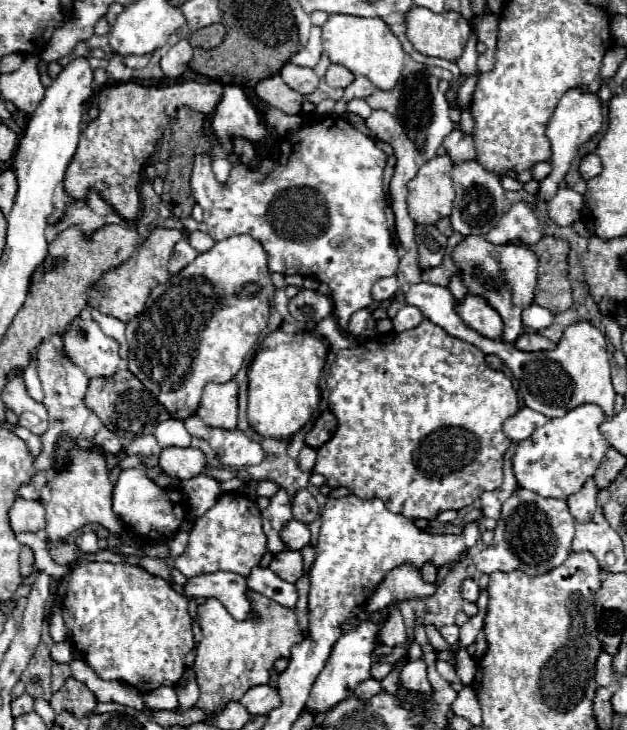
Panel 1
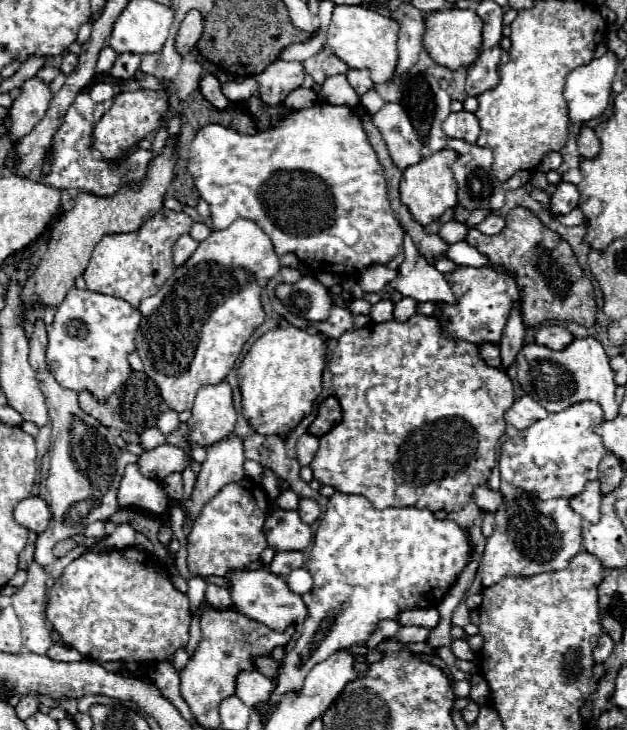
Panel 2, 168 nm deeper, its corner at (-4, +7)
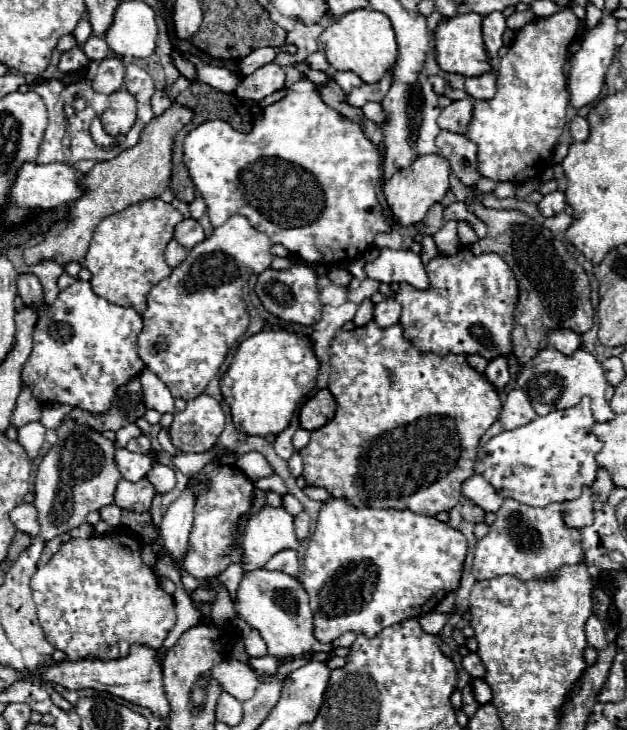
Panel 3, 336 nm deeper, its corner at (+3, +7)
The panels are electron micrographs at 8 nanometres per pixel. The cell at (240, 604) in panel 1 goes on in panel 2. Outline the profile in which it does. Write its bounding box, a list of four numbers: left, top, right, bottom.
[227,569,307,631]

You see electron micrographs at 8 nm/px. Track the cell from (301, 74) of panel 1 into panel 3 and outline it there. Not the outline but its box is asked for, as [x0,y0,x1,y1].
[236,63,286,101]

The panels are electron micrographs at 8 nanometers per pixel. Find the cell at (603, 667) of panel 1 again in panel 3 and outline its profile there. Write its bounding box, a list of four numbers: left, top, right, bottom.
[586,615,608,651]

